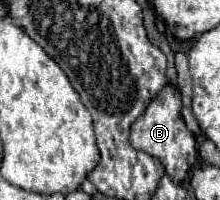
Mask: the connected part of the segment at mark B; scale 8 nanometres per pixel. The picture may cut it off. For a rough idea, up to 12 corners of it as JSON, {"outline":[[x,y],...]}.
{"outline":[[164,86],[132,124],[130,144],[182,184],[196,140],[180,92]]}

